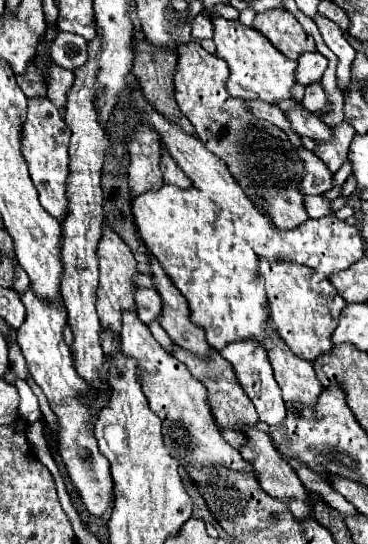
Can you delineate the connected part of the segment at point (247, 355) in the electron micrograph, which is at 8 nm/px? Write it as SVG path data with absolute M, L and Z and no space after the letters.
M238 341L238 343L230 343L228 347L224 347L220 351L220 355L224 355L228 359L228 363L234 367L236 371L236 379L242 385L244 393L250 397L250 401L254 403L256 411L258 411L258 421L266 423L266 425L280 425L284 423L286 417L286 409L284 409L284 401L280 397L280 387L272 375L272 367L266 361L266 351L262 347L260 341Z

